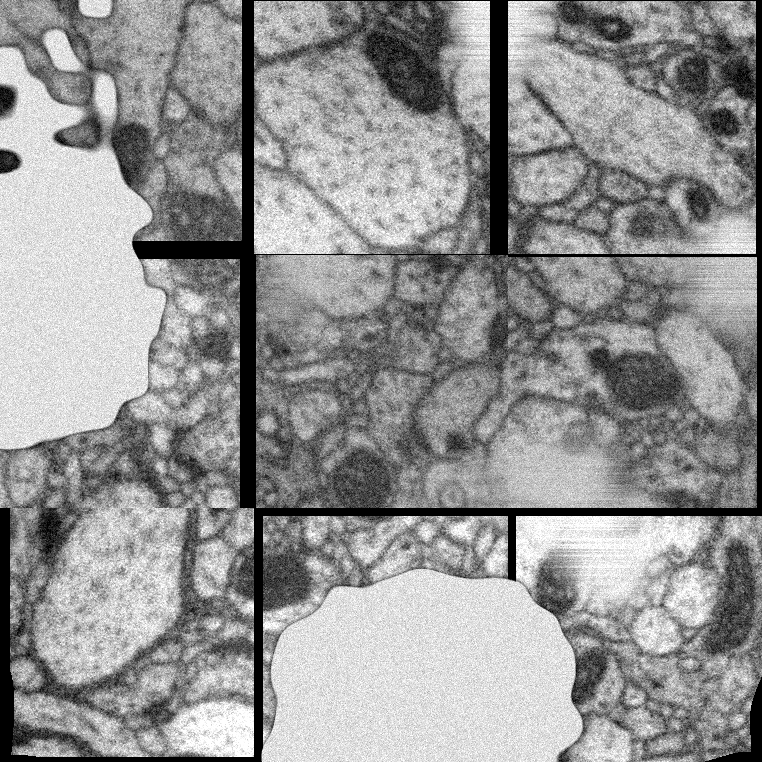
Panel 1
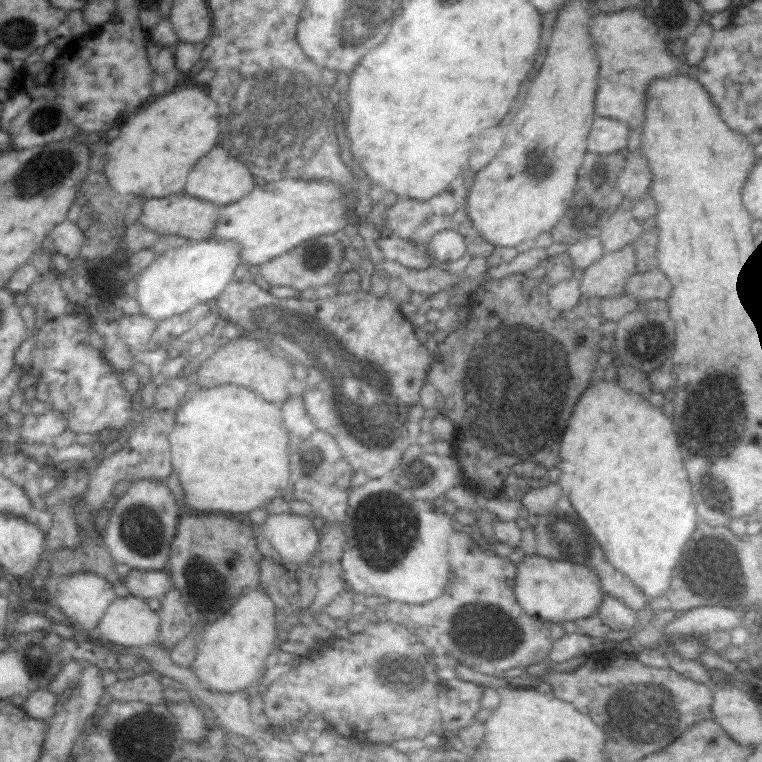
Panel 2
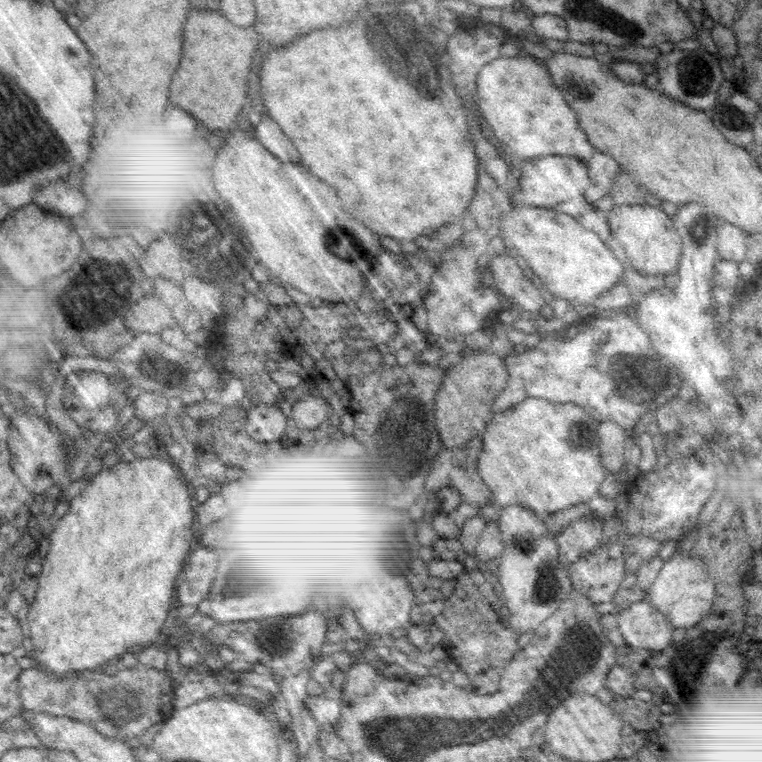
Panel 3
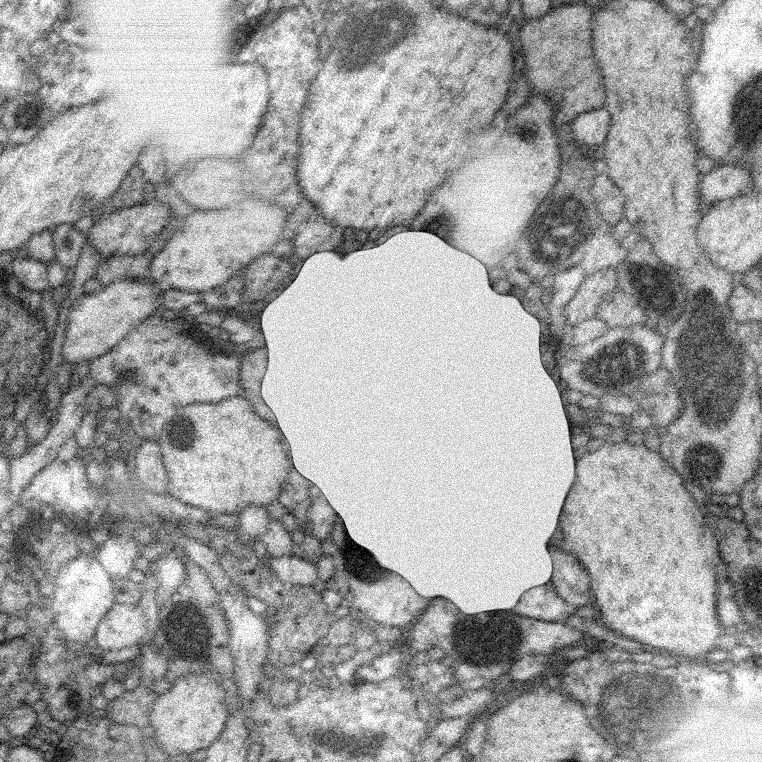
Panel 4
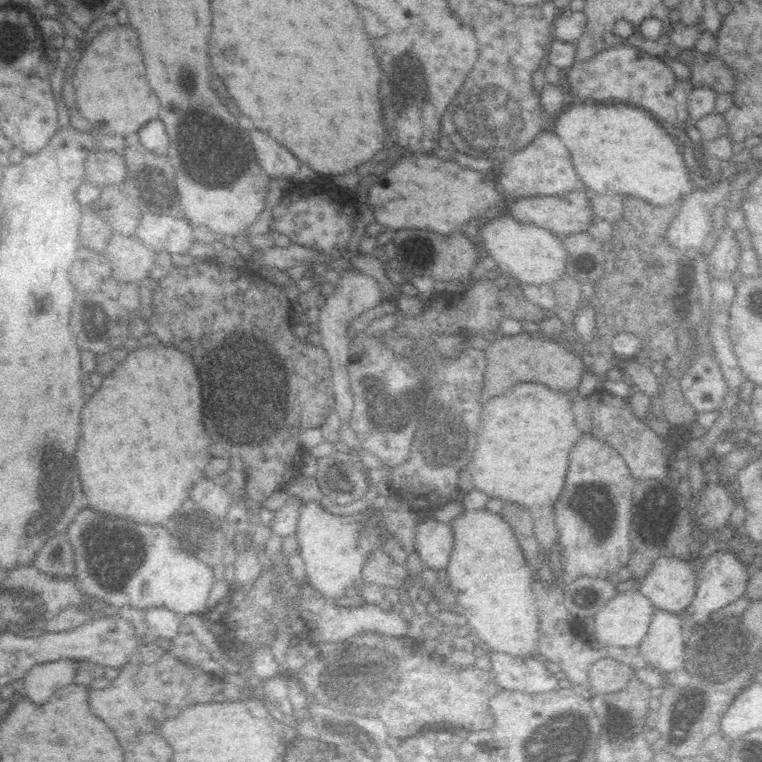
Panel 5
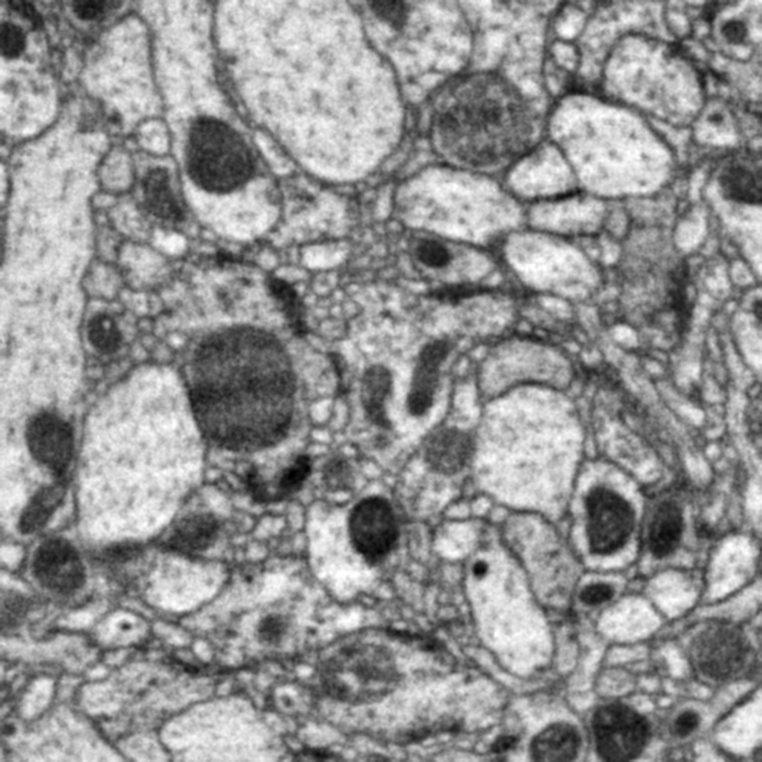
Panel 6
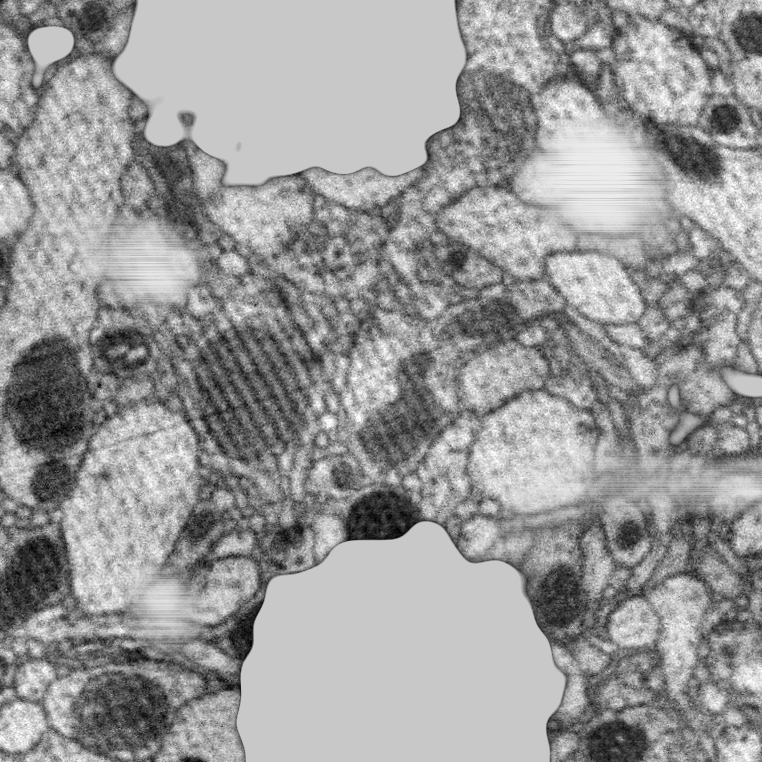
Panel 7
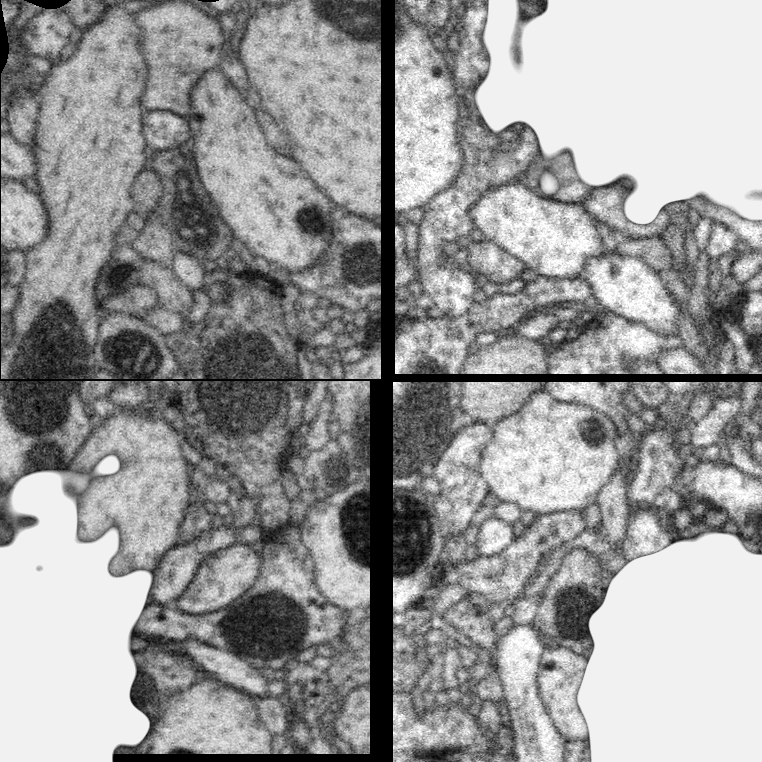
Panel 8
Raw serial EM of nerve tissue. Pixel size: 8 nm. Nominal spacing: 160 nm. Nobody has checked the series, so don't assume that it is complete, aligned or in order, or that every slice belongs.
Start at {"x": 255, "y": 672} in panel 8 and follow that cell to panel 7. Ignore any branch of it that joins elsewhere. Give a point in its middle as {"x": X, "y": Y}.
{"x": 199, "y": 651}

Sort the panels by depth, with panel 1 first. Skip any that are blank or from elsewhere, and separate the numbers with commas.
1, 3, 4, 8, 7, 2, 6, 5

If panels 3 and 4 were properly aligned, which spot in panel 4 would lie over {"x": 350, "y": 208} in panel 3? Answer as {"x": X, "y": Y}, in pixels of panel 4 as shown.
{"x": 411, "y": 208}

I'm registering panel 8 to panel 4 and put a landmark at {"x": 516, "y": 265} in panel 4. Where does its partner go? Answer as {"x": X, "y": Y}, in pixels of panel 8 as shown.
{"x": 246, "y": 263}

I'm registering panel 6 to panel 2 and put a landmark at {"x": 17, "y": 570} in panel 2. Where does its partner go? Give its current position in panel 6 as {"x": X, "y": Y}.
{"x": 744, "y": 570}

